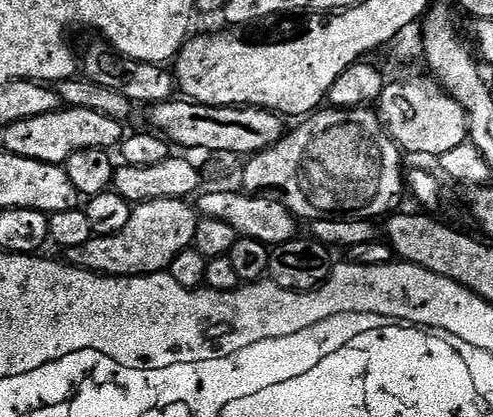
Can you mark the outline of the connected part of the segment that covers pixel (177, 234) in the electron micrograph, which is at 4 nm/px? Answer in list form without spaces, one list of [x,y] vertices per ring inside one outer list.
[[[156,198],[143,204],[133,205],[124,230],[111,236],[94,236],[88,242],[84,242],[84,246],[65,249],[65,259],[76,268],[98,272],[101,276],[147,276],[153,272],[167,271],[172,258],[176,258],[176,254],[191,247],[194,242],[200,216],[191,205],[191,209],[188,205],[186,200],[173,200],[172,198]]]

